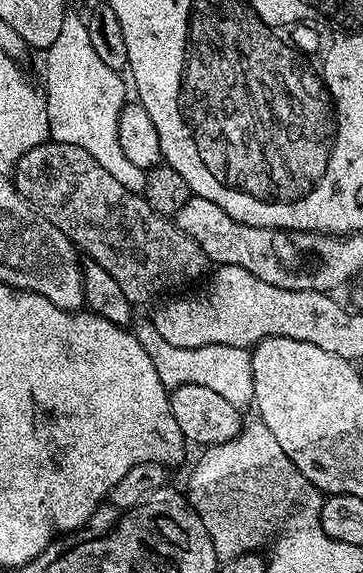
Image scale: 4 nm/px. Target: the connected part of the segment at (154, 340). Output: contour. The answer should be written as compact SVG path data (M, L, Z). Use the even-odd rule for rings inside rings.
M142 304L133 305L131 332L141 343L146 355L158 372L165 388L173 389L186 383L199 383L211 387L222 399L227 399L237 409L244 409L253 402L254 377L251 352L248 349L212 344L196 348L178 348L160 336L151 318L149 308Z

